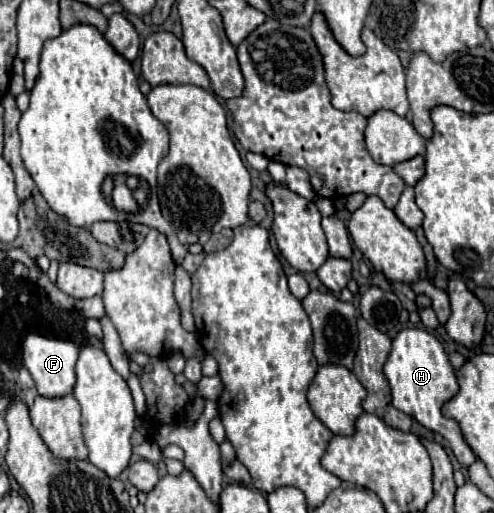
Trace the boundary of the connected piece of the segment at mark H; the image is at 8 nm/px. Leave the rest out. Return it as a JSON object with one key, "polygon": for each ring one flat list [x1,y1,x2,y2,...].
{"polygon":[[419,327,403,329,393,339,393,351,383,367,383,373,391,385,393,405,399,411,415,417,423,427,427,427,435,433,441,433,451,443,453,455,457,457,457,461,463,467,469,467,477,459,475,453,463,441,457,421,443,417,443,413,441,413,443,403,449,401,451,397,455,397,455,393,459,391,459,385,455,379,455,369,451,367,447,353,443,351,443,345,425,329,419,329]]}

